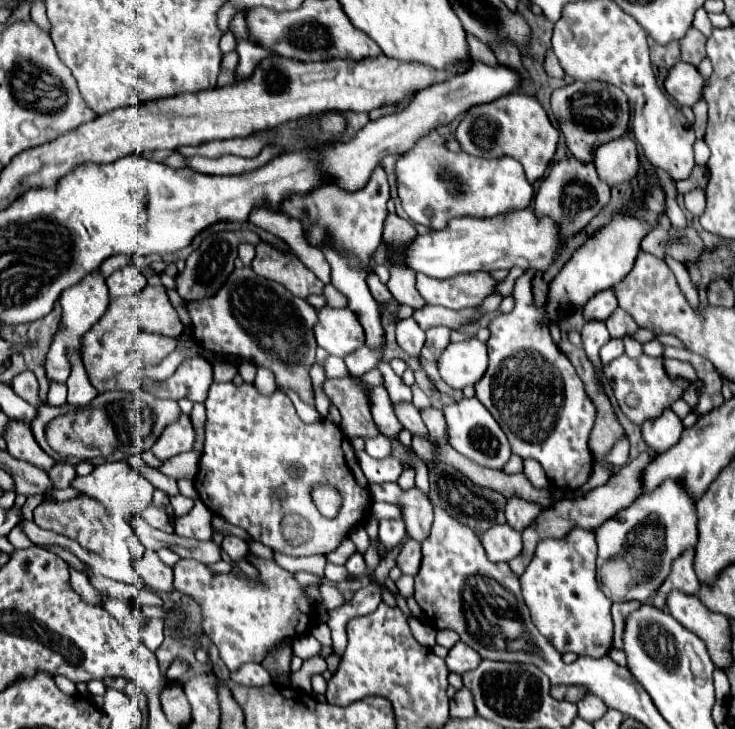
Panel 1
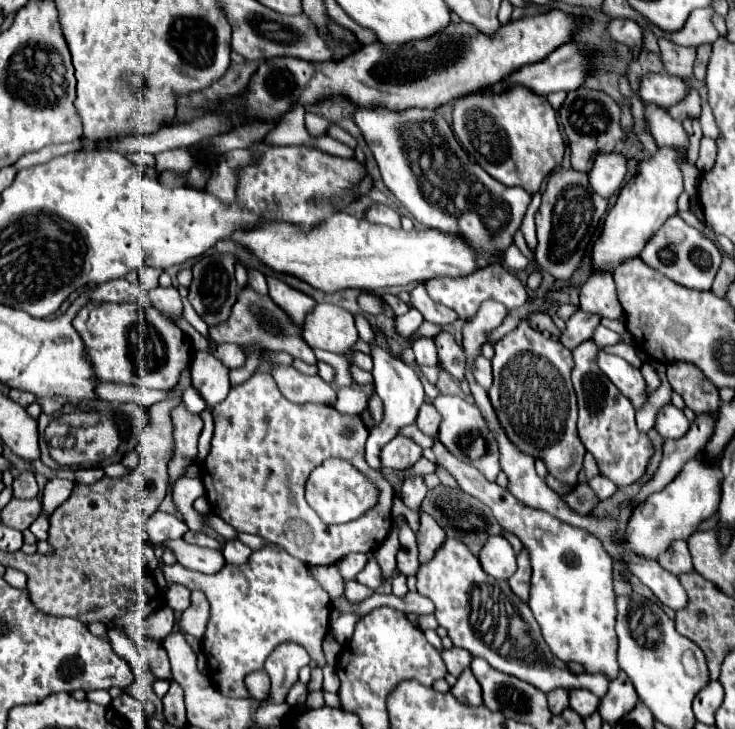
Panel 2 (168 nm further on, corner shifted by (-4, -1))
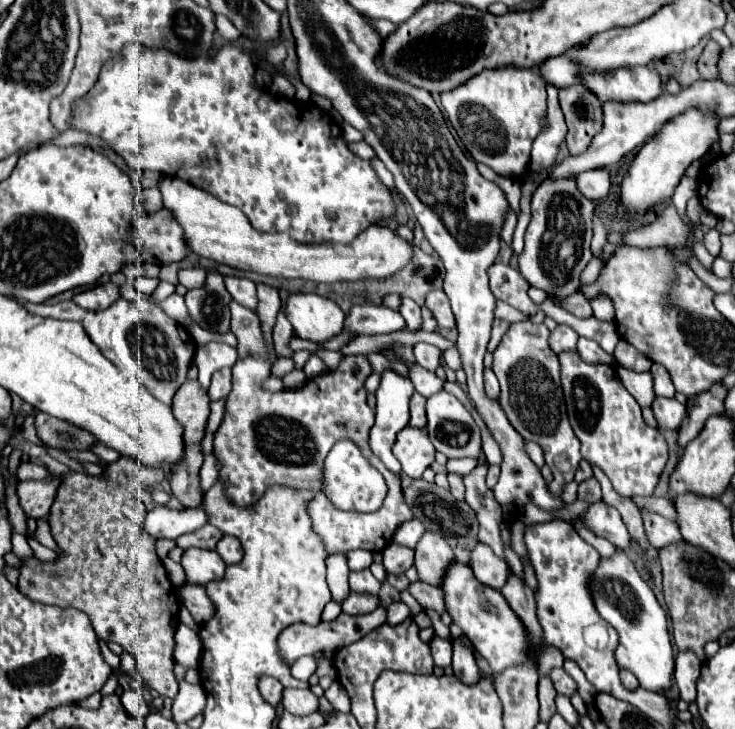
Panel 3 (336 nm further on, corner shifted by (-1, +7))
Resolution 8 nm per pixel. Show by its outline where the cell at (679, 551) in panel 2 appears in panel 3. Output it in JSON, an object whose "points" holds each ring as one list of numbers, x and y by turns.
{"points":[[645,512,643,514,643,526,645,526,647,540,655,550,661,550,669,544,677,544,677,542,683,540,677,522,671,522,671,520,667,520,659,514]]}

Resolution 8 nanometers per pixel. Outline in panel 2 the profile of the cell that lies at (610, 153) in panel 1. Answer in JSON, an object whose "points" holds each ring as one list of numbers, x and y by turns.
{"points":[[598,154,594,168,588,172,590,186,602,198,610,198,626,176,626,158,622,154]]}

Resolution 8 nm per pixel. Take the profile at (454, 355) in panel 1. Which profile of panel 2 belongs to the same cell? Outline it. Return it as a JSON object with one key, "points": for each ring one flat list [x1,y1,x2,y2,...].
{"points":[[478,356,476,362,474,362,474,378,480,382,482,388,490,390,490,386,492,386,492,368,490,368,490,362,484,356]]}

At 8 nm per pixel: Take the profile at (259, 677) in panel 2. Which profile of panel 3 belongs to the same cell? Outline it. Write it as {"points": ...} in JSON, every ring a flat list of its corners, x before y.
{"points":[[261,676,259,678,259,692,261,696,271,704,271,706,277,706,281,702,281,692,283,692,283,686,279,680,271,678,271,676]]}

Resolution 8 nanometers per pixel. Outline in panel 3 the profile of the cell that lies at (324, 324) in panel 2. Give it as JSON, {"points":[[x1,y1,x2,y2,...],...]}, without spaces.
{"points":[[291,294,285,314,299,338,319,344,341,334,345,326,345,312,339,304,319,294]]}

